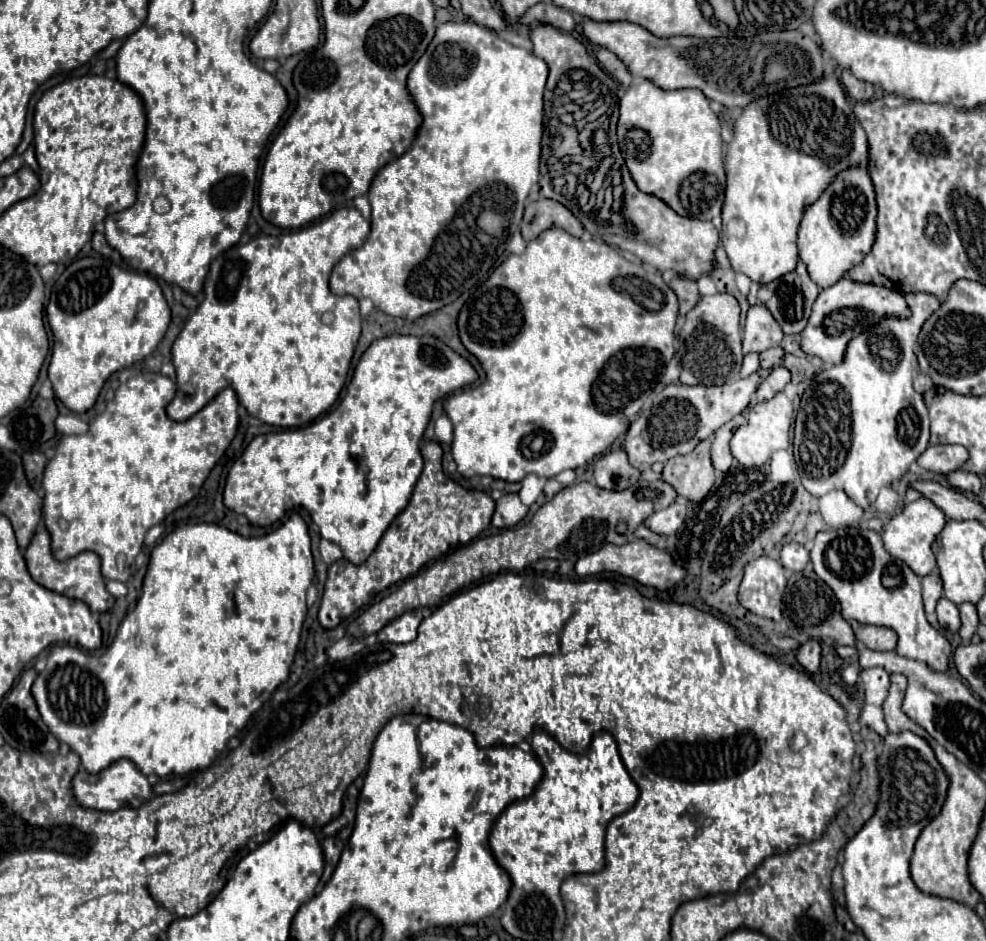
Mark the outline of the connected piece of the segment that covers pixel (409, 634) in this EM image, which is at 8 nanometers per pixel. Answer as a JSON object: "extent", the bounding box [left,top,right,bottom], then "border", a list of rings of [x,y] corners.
{"extent":[377,610,423,644],"border":[[[419,610],[405,612],[403,616],[395,618],[389,626],[385,626],[377,634],[377,640],[379,642],[395,642],[395,644],[413,642],[417,638],[417,628],[419,628],[421,620],[423,620],[423,616],[421,616]]]}

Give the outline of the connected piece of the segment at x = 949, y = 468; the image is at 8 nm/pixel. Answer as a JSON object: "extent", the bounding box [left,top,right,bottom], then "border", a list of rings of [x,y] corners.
{"extent":[919,446,967,472],"border":[[[929,446],[921,456],[919,456],[919,466],[931,470],[931,472],[953,472],[967,462],[967,448],[963,446]]]}

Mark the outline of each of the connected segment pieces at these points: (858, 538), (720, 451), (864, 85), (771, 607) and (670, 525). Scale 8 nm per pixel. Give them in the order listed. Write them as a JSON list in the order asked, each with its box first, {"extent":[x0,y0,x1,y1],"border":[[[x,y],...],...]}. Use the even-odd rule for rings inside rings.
[{"extent":[811,520,953,672],"border":[[[859,520],[847,528],[819,532],[811,550],[811,562],[815,566],[815,574],[827,582],[839,598],[845,620],[887,626],[899,636],[899,656],[925,662],[935,672],[949,672],[953,648],[949,640],[925,618],[919,576],[903,560],[887,554],[881,534],[871,530],[867,520]],[[833,562],[841,564],[843,574],[837,574],[827,566]]]},{"extent":[711,414,745,472],"border":[[[739,414],[733,420],[729,420],[727,424],[723,424],[715,434],[713,434],[713,446],[711,446],[711,460],[713,460],[713,468],[719,472],[727,472],[731,468],[733,456],[729,452],[729,440],[733,436],[733,432],[745,422],[745,416]]]},{"extent":[841,70,875,100],"border":[[[843,70],[841,74],[841,84],[845,86],[847,94],[855,100],[869,100],[875,92],[875,86],[871,82],[865,82],[865,80],[859,80],[855,78],[849,70]]]},{"extent":[739,556,787,620],"border":[[[761,556],[745,566],[745,576],[739,588],[739,602],[757,616],[781,620],[781,596],[787,578],[779,560]]]},{"extent":[643,502,685,534],"border":[[[673,502],[671,506],[651,514],[651,518],[647,518],[647,522],[643,522],[649,530],[653,530],[655,534],[673,534],[685,520],[685,504]]]}]

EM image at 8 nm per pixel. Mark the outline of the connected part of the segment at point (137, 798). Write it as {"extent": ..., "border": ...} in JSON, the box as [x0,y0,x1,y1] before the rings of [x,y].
{"extent":[73,760,153,810],"border":[[[117,760],[109,768],[101,770],[99,774],[87,774],[87,770],[79,770],[73,778],[73,792],[81,806],[95,808],[95,810],[119,810],[123,806],[143,806],[147,798],[153,798],[153,788],[147,776],[131,762],[131,760]]]}

